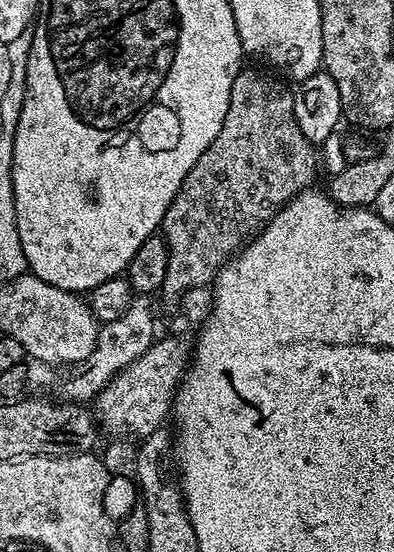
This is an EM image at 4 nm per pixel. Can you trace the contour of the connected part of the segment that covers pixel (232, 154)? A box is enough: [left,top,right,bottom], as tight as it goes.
[162,67,318,298]

